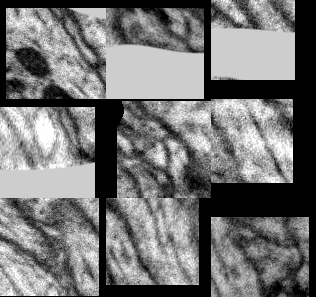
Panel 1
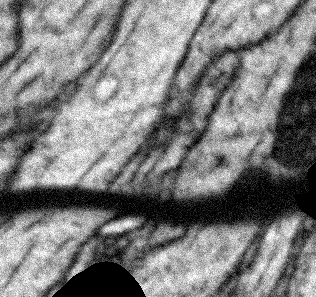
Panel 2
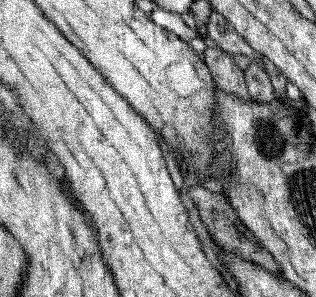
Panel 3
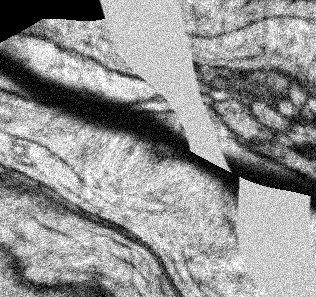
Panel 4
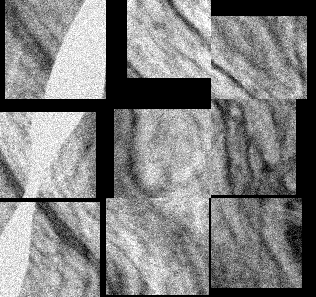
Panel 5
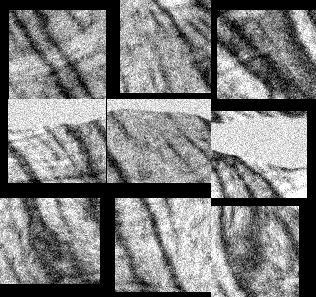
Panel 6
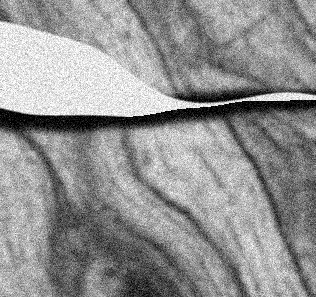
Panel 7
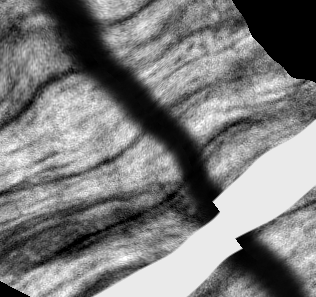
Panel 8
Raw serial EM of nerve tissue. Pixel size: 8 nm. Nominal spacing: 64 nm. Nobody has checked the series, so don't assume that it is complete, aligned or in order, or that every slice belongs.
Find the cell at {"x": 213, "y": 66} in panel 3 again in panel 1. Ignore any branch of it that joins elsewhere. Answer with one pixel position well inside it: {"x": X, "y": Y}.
{"x": 139, "y": 23}

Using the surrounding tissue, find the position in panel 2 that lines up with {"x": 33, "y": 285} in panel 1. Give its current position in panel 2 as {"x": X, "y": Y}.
{"x": 90, "y": 118}

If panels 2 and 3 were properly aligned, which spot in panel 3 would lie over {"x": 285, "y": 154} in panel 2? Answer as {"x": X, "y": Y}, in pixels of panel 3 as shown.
{"x": 295, "y": 176}

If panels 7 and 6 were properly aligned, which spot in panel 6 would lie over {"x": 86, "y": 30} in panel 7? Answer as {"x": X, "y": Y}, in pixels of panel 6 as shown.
{"x": 93, "y": 33}

